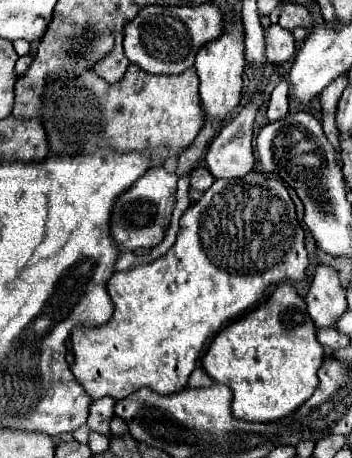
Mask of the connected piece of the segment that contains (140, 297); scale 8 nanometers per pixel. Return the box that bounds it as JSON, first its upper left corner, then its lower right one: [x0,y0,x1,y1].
[72,172,308,400]

